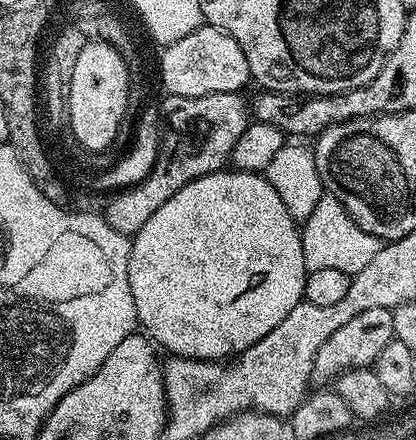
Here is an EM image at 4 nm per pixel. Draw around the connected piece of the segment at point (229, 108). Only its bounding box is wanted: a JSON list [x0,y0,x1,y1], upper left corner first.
[106,92,250,236]

